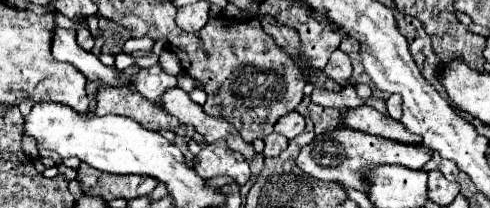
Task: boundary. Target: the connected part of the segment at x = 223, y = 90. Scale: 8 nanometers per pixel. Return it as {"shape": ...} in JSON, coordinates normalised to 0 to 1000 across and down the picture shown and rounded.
{"shape":[[[469,87],[469,106],[433,96],[396,173],[376,154],[355,173],[347,240],[367,279],[376,356],[400,394],[400,423],[424,452],[424,481],[412,510],[416,538],[478,596],[506,692],[551,644],[563,577],[604,529],[620,471],[616,433],[624,385],[612,356],[608,308],[539,163],[527,87]]]}

